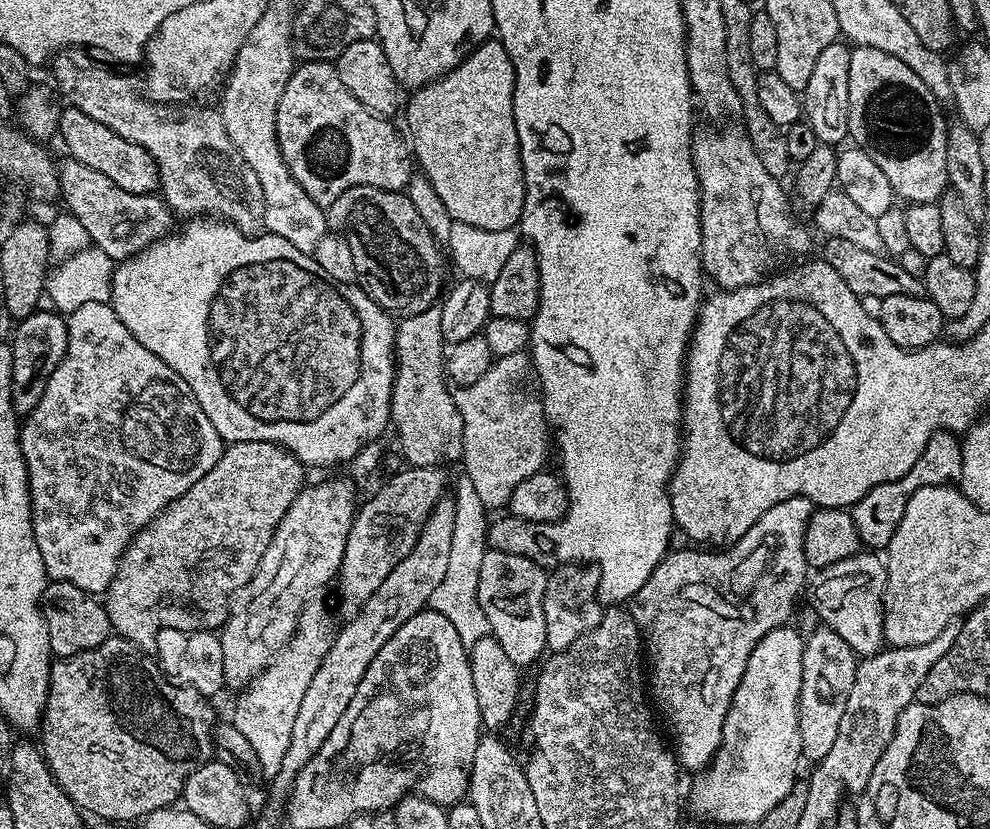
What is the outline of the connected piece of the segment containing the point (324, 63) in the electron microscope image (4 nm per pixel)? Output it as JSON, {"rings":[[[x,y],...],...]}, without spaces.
{"rings":[[[306,60],[293,67],[290,82],[286,82],[286,90],[282,90],[282,98],[278,101],[278,114],[276,115],[276,133],[278,134],[278,146],[282,150],[282,158],[286,160],[286,166],[290,170],[290,174],[294,174],[298,186],[302,186],[302,190],[306,190],[306,194],[310,194],[310,198],[314,198],[314,202],[321,206],[333,204],[343,192],[354,186],[374,186],[391,192],[404,192],[407,189],[408,181],[414,175],[414,160],[410,155],[409,145],[406,143],[402,132],[402,137],[400,137],[399,130],[392,124],[395,123],[391,119],[366,110],[366,106],[362,106],[362,102],[358,102],[358,98],[354,98],[354,94],[350,94],[350,90],[346,90],[342,78],[338,78],[335,63],[327,60]]]}

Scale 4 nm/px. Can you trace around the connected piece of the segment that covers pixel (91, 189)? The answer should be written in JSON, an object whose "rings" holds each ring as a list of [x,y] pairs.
{"rings":[[[71,158],[59,161],[60,196],[67,211],[82,226],[85,237],[112,261],[129,260],[146,246],[158,242],[173,231],[174,213],[156,194],[130,194],[114,186],[106,174]]]}

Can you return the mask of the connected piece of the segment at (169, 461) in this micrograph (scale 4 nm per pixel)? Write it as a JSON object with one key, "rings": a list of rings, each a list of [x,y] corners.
{"rings":[[[89,302],[66,319],[66,354],[50,374],[38,406],[23,417],[20,426],[32,499],[32,537],[38,542],[49,580],[74,582],[82,590],[103,594],[129,542],[220,461],[226,444],[198,406],[190,386],[122,326],[111,303]]]}

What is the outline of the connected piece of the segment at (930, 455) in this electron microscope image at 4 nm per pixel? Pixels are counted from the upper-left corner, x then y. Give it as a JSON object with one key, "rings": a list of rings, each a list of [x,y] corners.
{"rings":[[[935,432],[930,442],[926,442],[926,450],[920,455],[918,462],[914,462],[914,466],[906,475],[894,482],[874,486],[874,490],[870,490],[858,503],[852,505],[850,511],[854,526],[858,526],[861,545],[872,550],[887,549],[890,538],[894,538],[894,530],[898,530],[898,522],[902,522],[902,514],[906,514],[906,502],[910,502],[912,495],[922,490],[922,486],[955,485],[961,474],[961,437],[955,432]]]}

